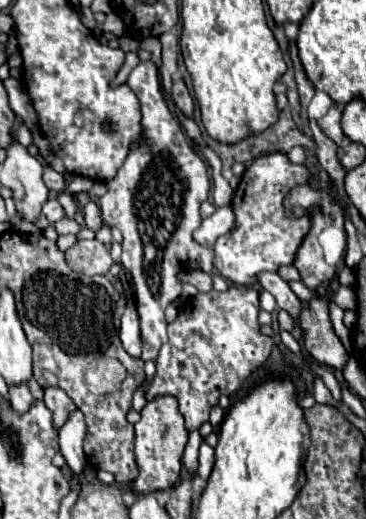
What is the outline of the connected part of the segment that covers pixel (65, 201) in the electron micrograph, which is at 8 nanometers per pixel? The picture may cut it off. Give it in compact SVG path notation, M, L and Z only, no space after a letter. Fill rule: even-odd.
M62 192L62 194L58 196L58 202L62 204L62 208L64 208L64 212L66 212L66 218L74 220L74 216L76 216L76 210L78 210L78 206L76 206L74 198L72 198L68 192Z

